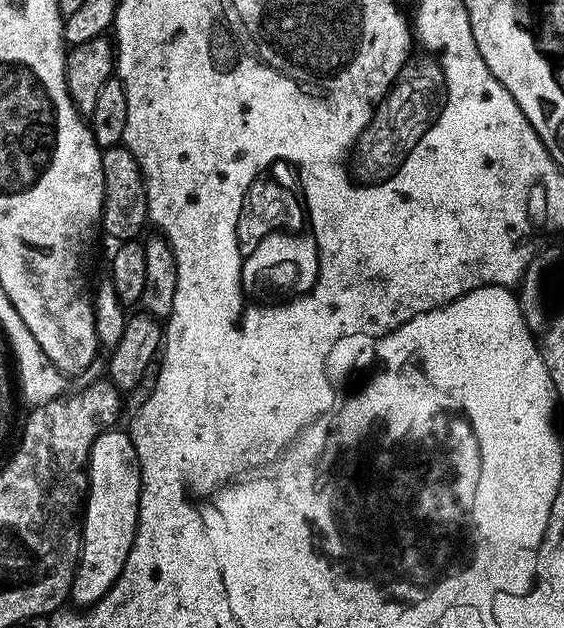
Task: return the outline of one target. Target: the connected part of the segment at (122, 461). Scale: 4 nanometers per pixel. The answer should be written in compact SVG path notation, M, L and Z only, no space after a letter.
M113 426L107 432L94 438L94 446L88 455L88 490L84 501L82 517L82 535L80 537L80 561L76 563L76 573L72 579L70 593L71 603L84 604L76 606L91 606L110 591L114 582L122 574L126 566L126 558L132 549L136 537L136 524L140 513L140 465L141 456L136 452L136 442L131 435L119 432L119 427Z

